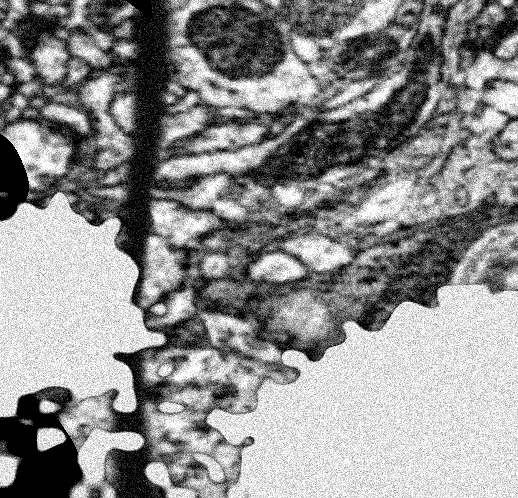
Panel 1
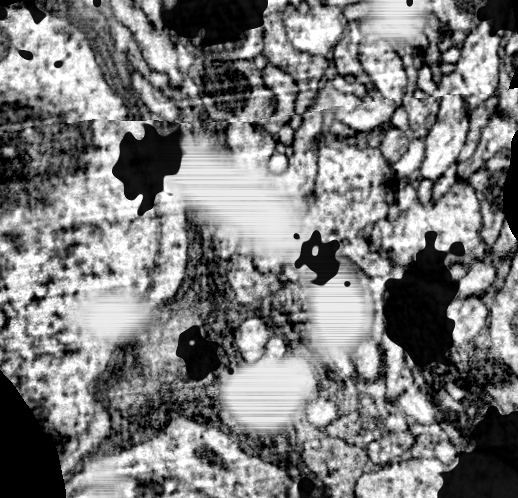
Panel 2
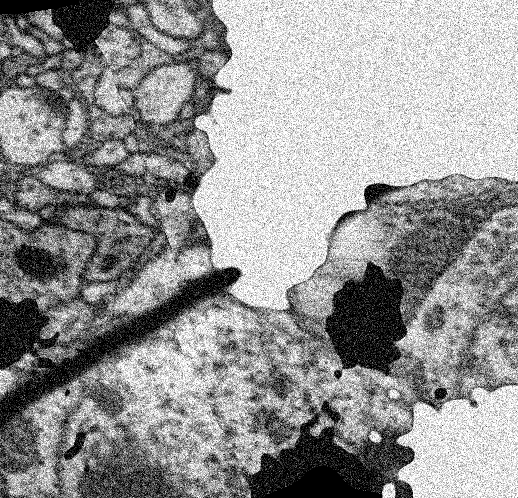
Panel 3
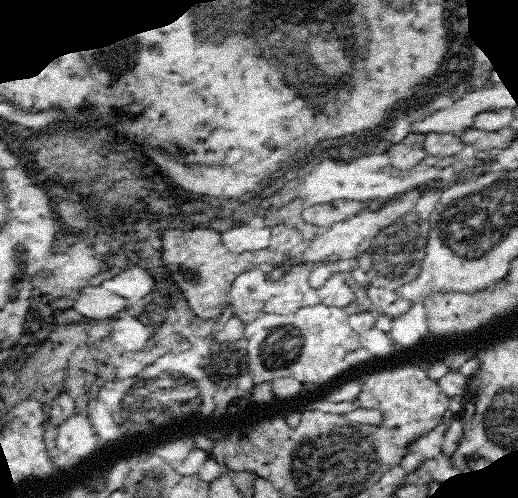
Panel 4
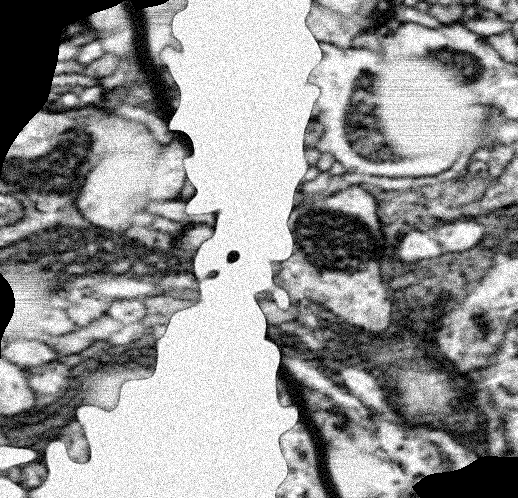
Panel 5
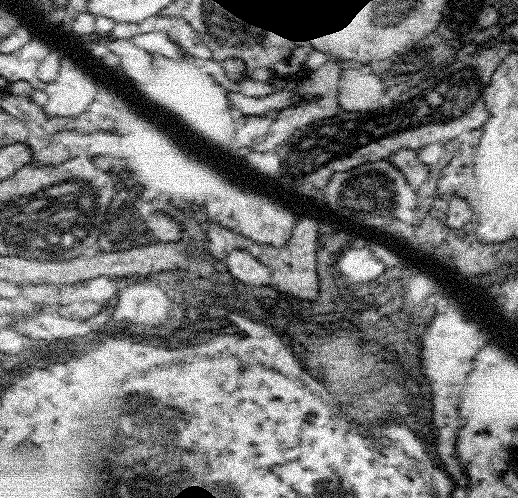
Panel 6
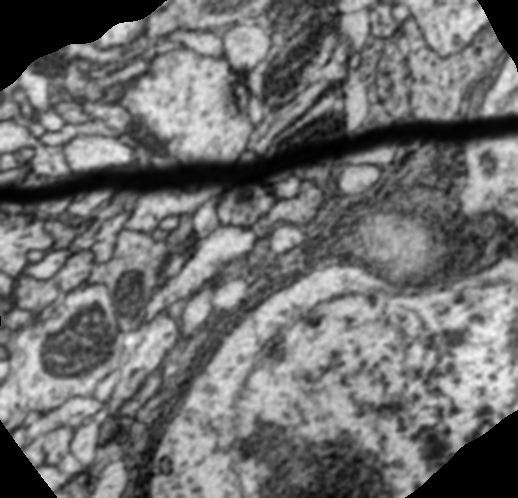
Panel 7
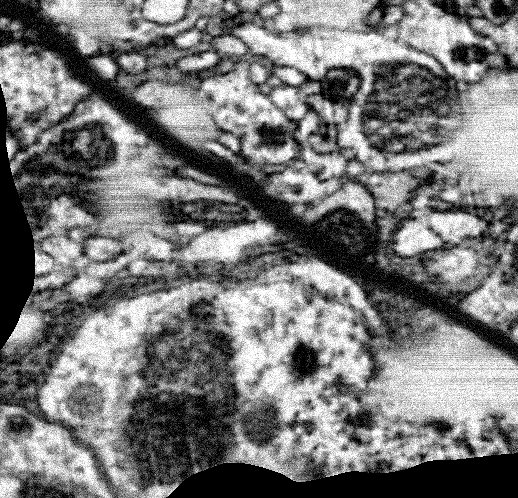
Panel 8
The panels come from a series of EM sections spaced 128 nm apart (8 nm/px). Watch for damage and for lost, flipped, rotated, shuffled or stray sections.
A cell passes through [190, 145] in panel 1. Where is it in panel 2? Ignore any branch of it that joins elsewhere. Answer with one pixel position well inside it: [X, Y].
[398, 379]

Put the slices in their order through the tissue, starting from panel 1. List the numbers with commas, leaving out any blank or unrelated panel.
1, 3, 7, 2, 6, 4, 8, 5

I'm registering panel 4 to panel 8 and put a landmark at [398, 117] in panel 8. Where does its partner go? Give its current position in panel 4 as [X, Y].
[174, 404]

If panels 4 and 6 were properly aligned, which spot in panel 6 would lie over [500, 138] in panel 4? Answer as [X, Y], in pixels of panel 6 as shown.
[0, 291]

